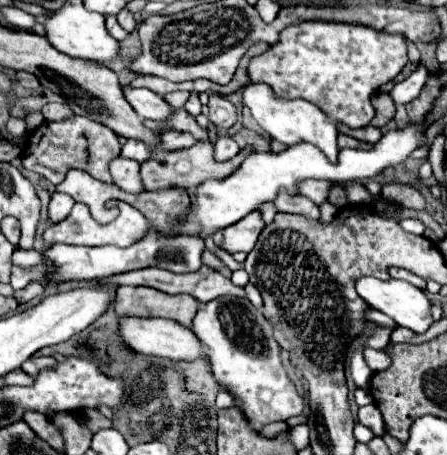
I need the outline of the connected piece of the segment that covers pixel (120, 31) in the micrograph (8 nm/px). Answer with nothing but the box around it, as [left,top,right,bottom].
[106,16,130,40]

